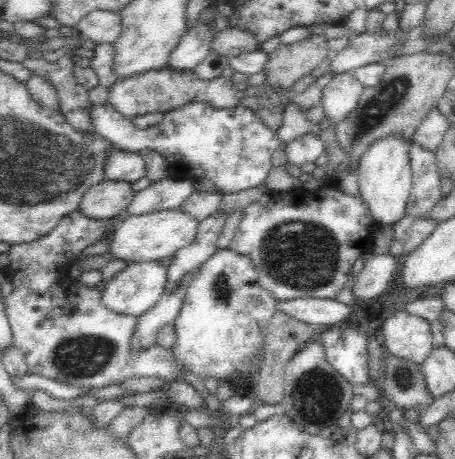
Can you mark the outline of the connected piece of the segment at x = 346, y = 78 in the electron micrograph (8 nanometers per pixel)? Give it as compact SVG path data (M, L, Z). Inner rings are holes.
M354 71L333 75L322 90L324 114L335 124L357 106L363 91Z

